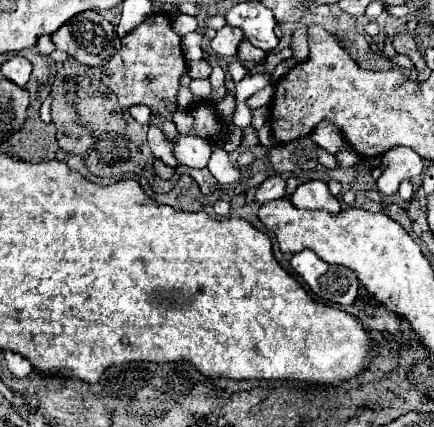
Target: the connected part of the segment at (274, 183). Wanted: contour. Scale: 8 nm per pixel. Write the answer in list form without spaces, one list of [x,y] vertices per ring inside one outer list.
[[[281,175],[267,177],[257,187],[257,193],[255,193],[255,201],[261,203],[261,205],[269,203],[269,201],[275,201],[275,199],[283,199],[283,197],[287,197],[287,181]]]

